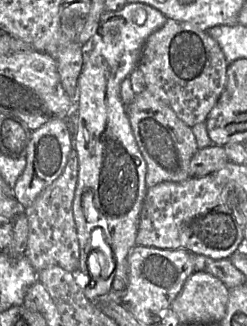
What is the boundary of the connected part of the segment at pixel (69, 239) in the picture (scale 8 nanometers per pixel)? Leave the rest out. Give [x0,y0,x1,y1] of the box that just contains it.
[22,148,79,273]

